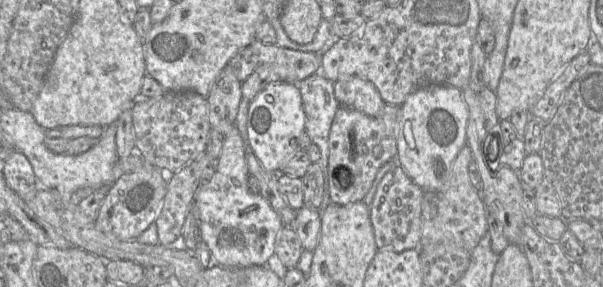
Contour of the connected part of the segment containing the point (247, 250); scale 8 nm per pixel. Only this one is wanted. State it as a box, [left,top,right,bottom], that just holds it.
[193,127,284,267]

